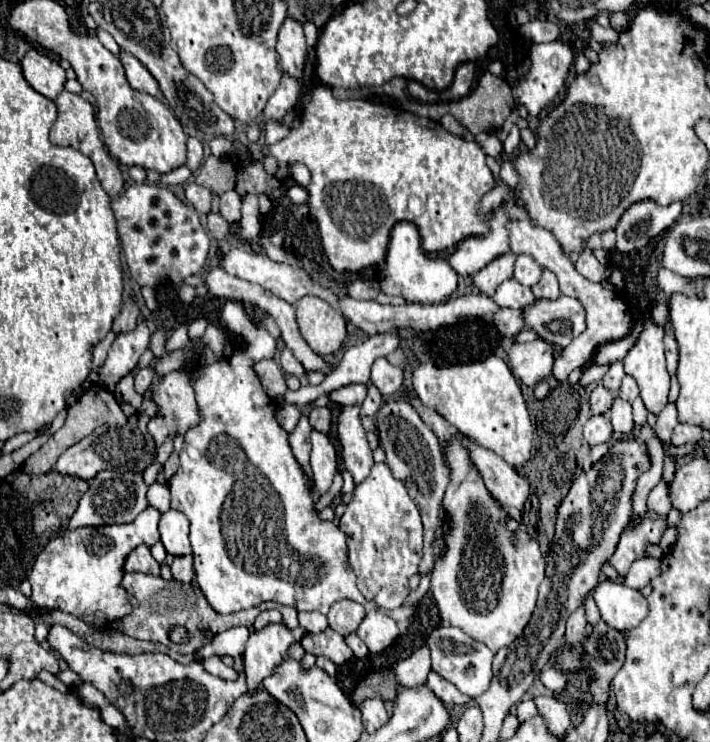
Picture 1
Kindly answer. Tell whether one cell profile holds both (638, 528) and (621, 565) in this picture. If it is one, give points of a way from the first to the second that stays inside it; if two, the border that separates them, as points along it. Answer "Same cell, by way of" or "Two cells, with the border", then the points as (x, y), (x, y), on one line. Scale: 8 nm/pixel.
Same cell, by way of (623, 547)

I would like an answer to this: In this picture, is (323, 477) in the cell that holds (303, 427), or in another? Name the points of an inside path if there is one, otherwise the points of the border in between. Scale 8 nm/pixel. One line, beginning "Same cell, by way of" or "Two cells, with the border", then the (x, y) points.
Two cells, with the border (312, 429), (310, 434), (310, 442), (312, 447), (310, 454), (310, 470), (312, 470), (312, 476), (314, 477), (313, 485)

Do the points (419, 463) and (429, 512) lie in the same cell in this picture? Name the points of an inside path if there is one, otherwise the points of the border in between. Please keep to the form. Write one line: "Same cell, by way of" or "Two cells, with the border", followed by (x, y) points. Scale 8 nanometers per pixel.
Same cell, by way of (425, 487)

